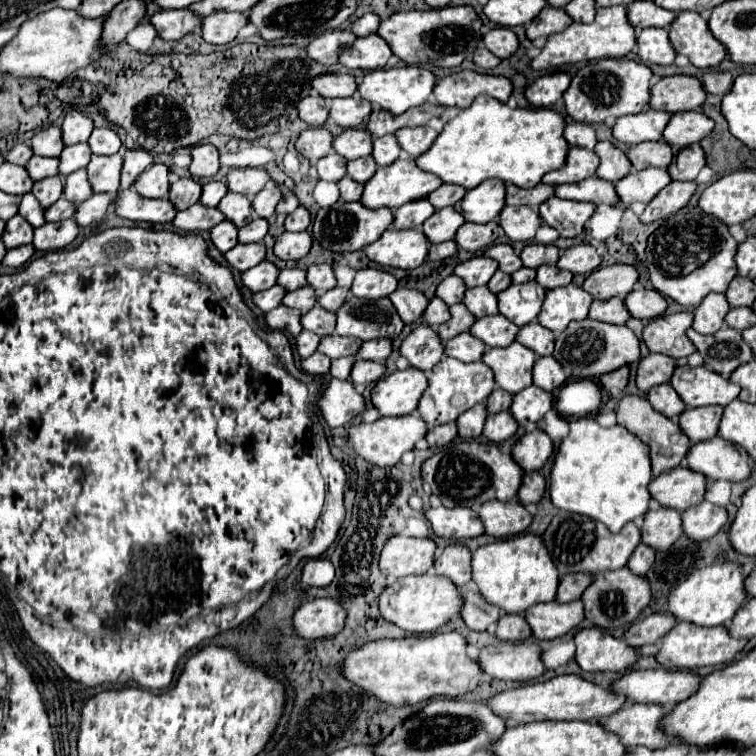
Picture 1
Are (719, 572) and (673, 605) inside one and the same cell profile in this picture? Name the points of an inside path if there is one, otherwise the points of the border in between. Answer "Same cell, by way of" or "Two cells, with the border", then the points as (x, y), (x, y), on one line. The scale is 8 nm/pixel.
Same cell, by way of (704, 583), (682, 608)

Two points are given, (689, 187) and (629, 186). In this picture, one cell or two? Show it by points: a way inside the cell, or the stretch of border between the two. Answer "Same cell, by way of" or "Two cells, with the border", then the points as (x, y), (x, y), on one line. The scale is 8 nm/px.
Two cells, with the border (646, 204), (652, 201), (673, 180)

